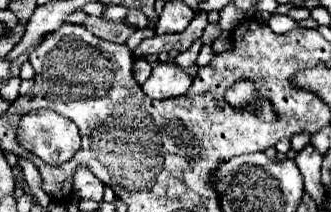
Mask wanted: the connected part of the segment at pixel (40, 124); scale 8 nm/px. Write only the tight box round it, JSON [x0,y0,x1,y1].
[17,109,81,165]

